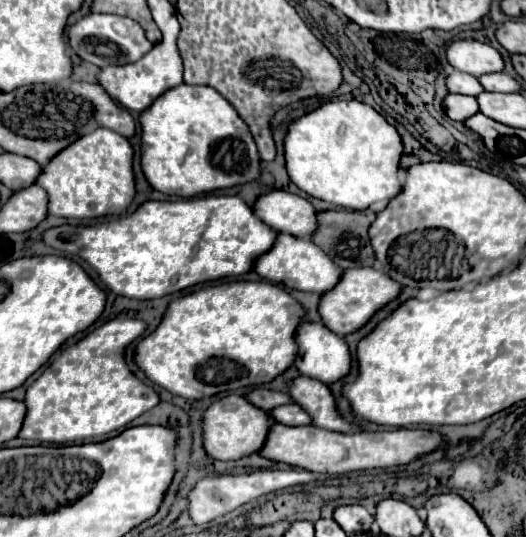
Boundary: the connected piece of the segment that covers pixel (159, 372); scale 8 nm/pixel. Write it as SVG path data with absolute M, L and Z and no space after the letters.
M223 282L223 284L217 284L217 286L209 286L209 288L197 290L193 294L187 294L187 296L181 296L175 302L171 302L169 308L167 308L167 312L165 312L163 322L159 324L159 328L151 336L147 336L147 338L143 338L139 342L137 354L135 354L135 362L137 362L137 366L145 372L145 376L151 382L155 382L157 386L169 390L171 394L177 394L177 396L183 396L183 398L191 398L191 400L199 400L199 398L215 396L215 394L223 394L223 392L243 390L247 386L269 384L269 382L273 382L277 376L281 376L285 370L289 370L293 366L295 354L297 354L295 332L297 332L297 326L303 322L305 314L307 314L307 310L289 292L285 292L277 284L271 284L271 282Z

